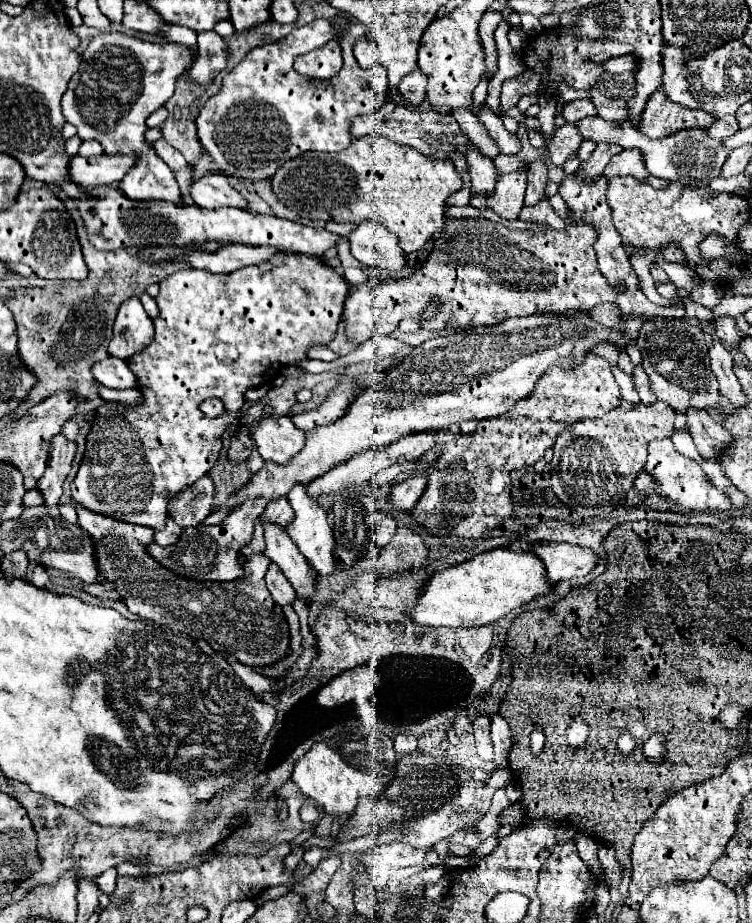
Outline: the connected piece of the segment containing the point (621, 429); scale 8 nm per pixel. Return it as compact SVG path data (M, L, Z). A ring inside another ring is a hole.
M623 400L601 419L573 423L557 437L553 445L555 455L551 459L551 491L563 505L577 511L585 519L611 517L621 507L625 509L625 497L637 475L645 469L649 441L659 435L671 438L675 432L674 421L674 409L663 401L646 406ZM615 413L619 413L621 419L611 421Z

